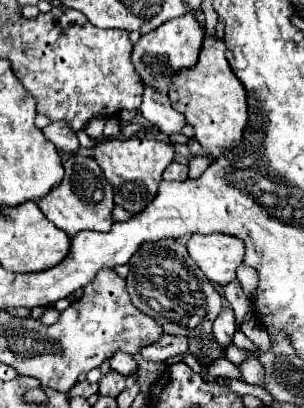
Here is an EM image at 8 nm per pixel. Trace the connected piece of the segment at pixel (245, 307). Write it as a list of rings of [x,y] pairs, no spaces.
[[[231,281],[229,285],[225,285],[223,295],[227,297],[227,301],[229,301],[231,309],[235,311],[237,325],[243,325],[243,323],[245,323],[245,319],[247,319],[247,315],[249,315],[253,309],[251,309],[251,301],[249,301],[249,297],[243,293],[243,289],[241,289],[239,281]]]

